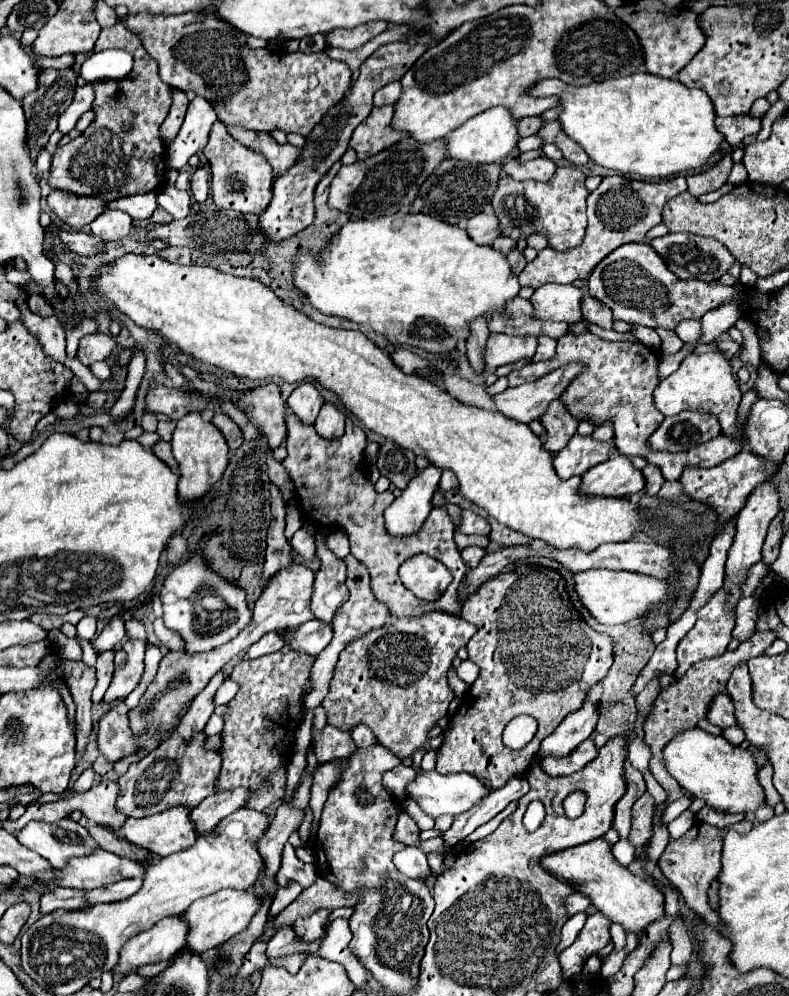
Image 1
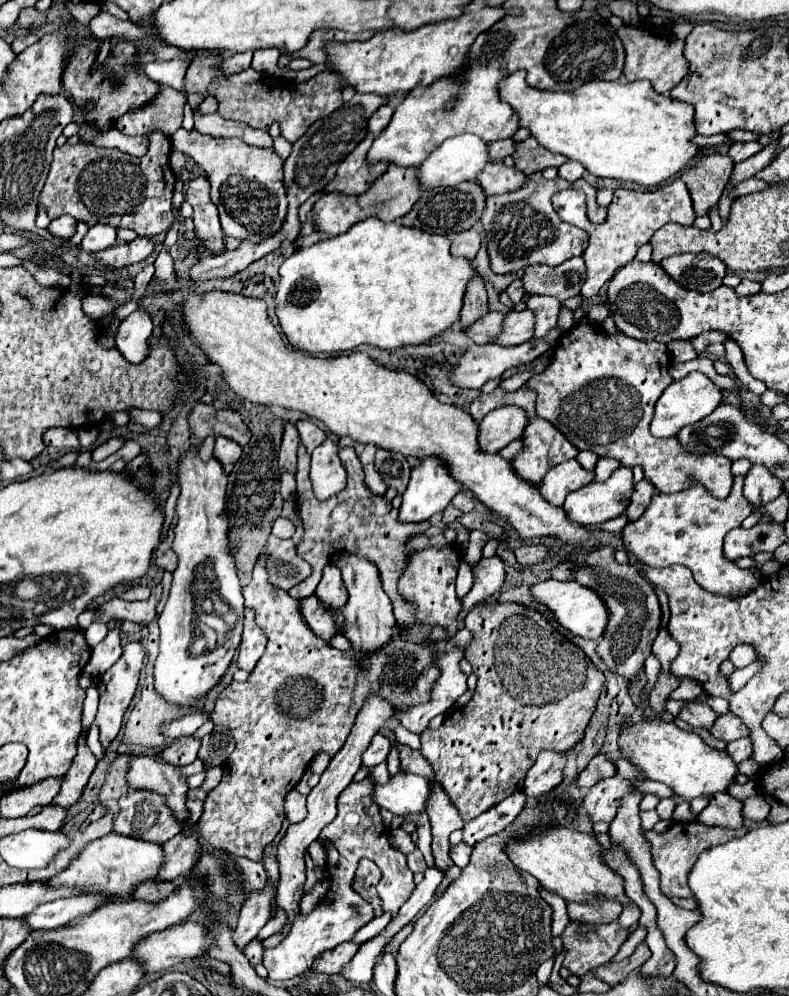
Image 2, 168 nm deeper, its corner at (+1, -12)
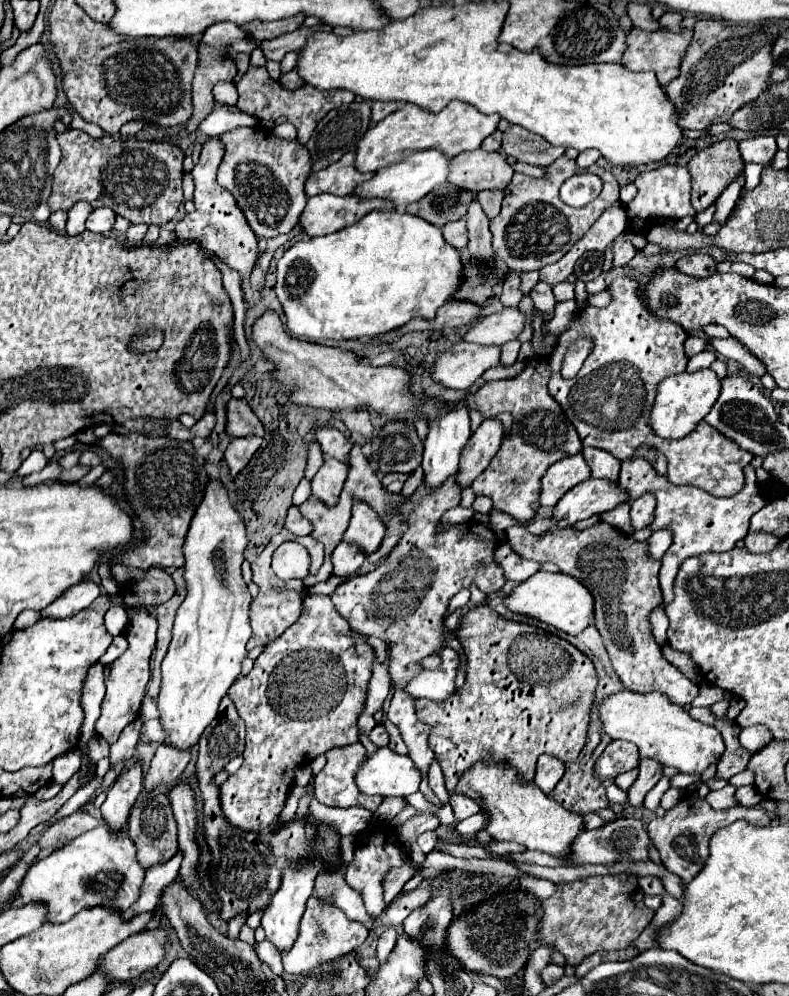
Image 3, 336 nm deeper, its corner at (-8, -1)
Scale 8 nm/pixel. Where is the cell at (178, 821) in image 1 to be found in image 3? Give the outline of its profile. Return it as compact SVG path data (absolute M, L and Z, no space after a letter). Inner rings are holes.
M97 826L73 838L67 846L55 850L47 858L35 862L3 910L41 902L47 910L45 922L49 924L67 922L83 908L95 906L123 912L137 900L143 876L145 870L141 870L135 858L135 846L127 832L111 834L107 826Z

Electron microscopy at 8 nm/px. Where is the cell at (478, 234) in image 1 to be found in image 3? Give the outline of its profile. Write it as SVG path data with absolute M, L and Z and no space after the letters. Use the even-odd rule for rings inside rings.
M457 220L457 222L447 222L443 226L443 238L455 246L457 250L465 248L467 246L467 226L465 226L465 220Z

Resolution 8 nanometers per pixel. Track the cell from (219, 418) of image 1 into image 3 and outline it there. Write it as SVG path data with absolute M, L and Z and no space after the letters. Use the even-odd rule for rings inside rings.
M257 436L231 440L231 444L225 450L225 460L231 470L231 476L237 476L247 466L247 462L251 460L251 456L257 452L259 446L261 446L261 438Z

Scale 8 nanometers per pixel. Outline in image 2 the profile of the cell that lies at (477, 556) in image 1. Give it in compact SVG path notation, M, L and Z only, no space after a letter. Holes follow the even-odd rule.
M496 555L490 559L480 559L472 567L472 573L474 573L474 585L472 585L470 593L462 599L464 613L468 613L476 603L486 601L496 591L500 591L500 587L504 583L504 563Z

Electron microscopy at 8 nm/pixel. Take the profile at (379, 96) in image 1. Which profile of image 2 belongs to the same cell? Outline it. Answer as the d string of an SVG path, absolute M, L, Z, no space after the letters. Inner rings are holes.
M382 105L382 107L370 117L368 129L370 129L374 135L378 135L382 129L388 127L388 123L390 123L390 119L392 119L392 113L394 113L394 109L392 109L390 105Z

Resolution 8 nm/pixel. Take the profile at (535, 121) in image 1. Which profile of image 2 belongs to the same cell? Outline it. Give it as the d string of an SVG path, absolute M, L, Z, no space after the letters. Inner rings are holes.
M502 139L496 143L490 143L490 153L494 161L502 161L504 157L512 155L516 151L516 141L514 139Z

